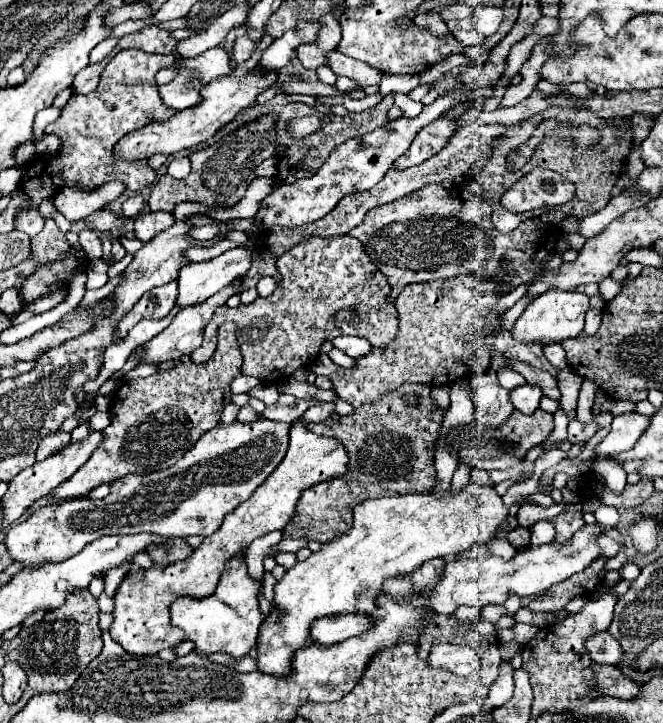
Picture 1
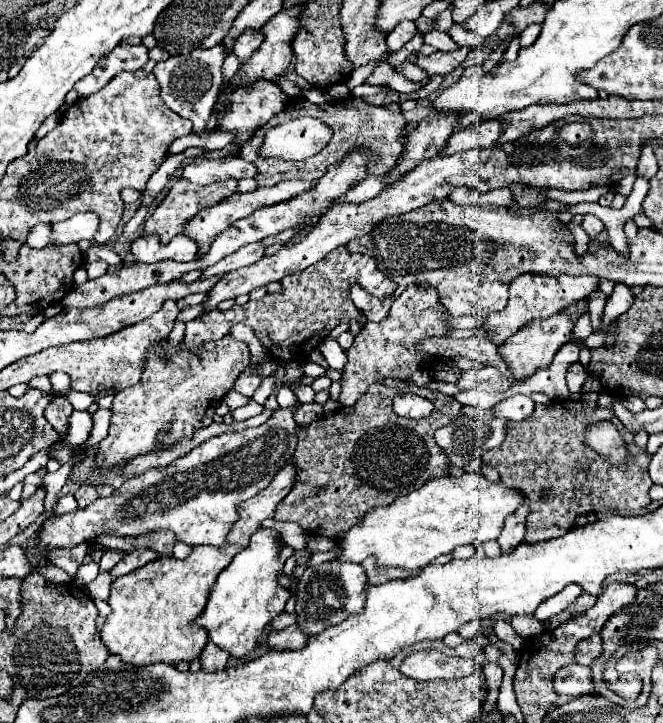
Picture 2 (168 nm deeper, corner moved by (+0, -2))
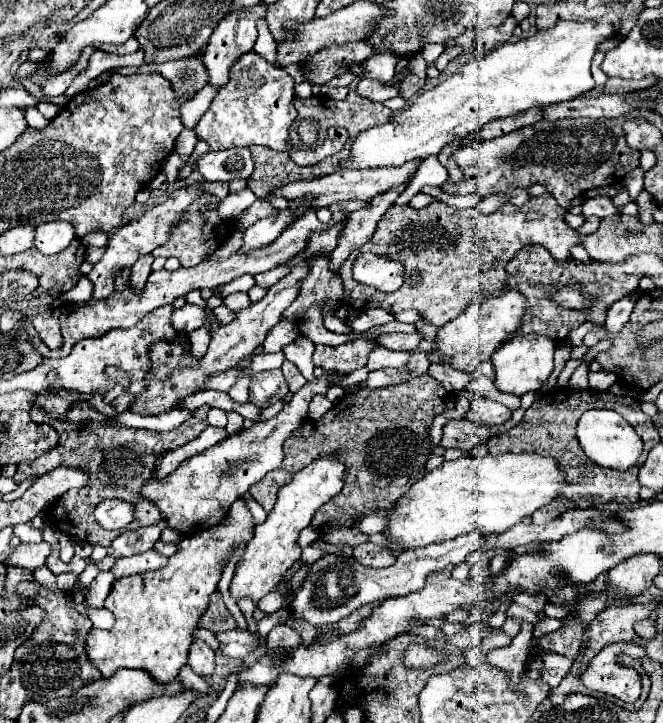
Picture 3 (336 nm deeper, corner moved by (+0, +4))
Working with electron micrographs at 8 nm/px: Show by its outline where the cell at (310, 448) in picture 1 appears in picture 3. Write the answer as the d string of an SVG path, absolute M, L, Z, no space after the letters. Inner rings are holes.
M238 497L232 503L226 521L196 535L184 535L178 541L178 551L168 557L166 567L114 581L104 607L114 613L116 623L108 631L92 629L86 639L88 657L104 677L112 675L120 667L144 669L162 683L178 677L180 667L188 661L188 651L194 643L200 617L210 605L210 595L216 591L222 577L222 569L226 565L224 557L232 555L242 541L246 543L252 539L254 521L246 499L248 497Z

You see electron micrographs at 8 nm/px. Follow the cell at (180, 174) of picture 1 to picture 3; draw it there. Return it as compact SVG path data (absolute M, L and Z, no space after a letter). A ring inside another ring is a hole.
M224 149L202 155L196 169L206 181L248 179L254 171L254 161L248 149Z

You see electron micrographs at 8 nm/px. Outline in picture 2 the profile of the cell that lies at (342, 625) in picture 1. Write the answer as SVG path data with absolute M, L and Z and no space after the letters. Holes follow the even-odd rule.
M290 625L288 629L282 629L282 631L272 631L268 637L266 637L266 645L268 649L274 649L274 651L284 651L284 649L300 649L304 647L308 641L308 637L304 637L304 633L296 627L296 625Z

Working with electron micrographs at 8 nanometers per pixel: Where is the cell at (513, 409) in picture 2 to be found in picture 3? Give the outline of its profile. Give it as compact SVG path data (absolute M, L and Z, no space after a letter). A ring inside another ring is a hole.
M476 399L472 401L472 405L468 407L468 413L464 415L470 421L480 421L486 425L502 425L512 417L512 409L508 409L502 403L496 403L492 399Z

